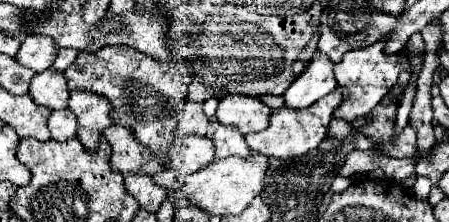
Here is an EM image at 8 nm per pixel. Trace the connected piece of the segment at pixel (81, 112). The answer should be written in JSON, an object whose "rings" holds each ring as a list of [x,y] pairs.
{"rings":[[[71,91],[69,109],[77,115],[77,139],[85,151],[95,153],[101,133],[111,125],[107,99],[87,95],[87,91]]]}

